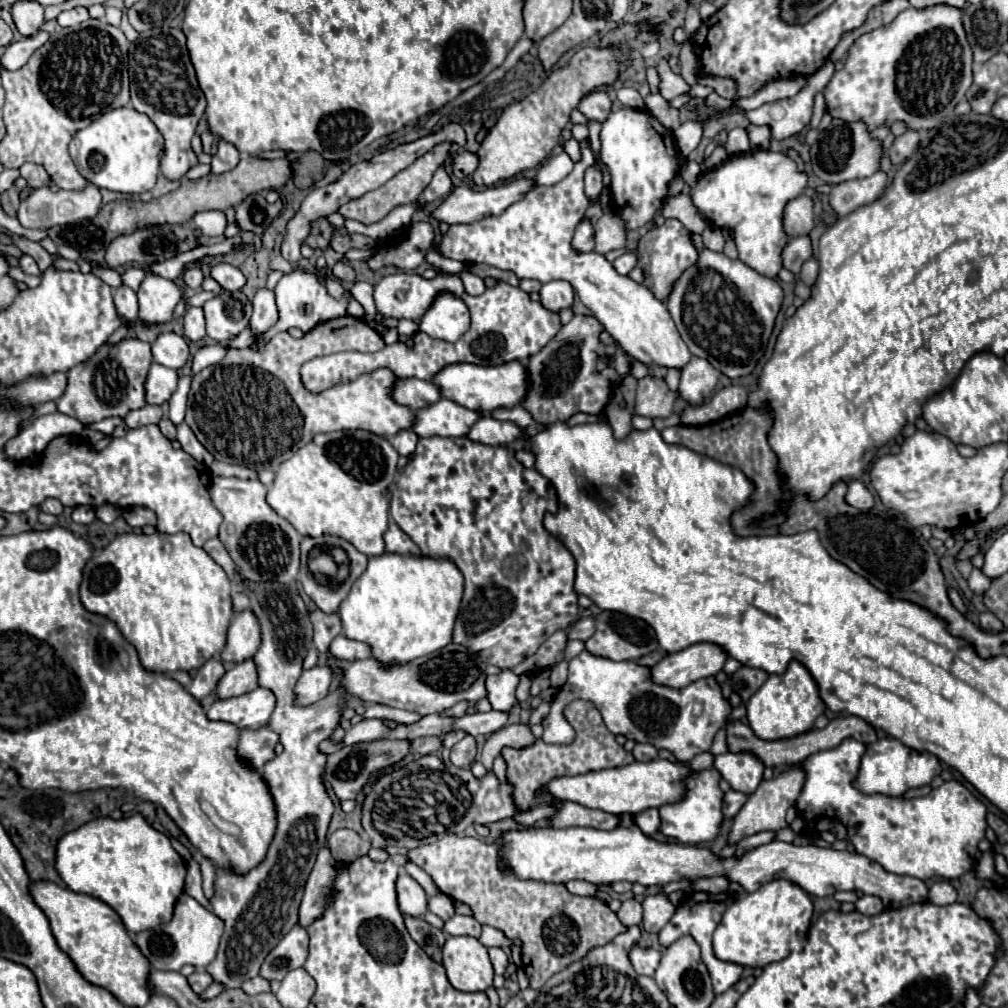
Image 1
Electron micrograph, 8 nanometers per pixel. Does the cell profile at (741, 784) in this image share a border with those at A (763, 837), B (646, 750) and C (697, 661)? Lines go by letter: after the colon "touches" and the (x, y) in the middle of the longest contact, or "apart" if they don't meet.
A: apart
B: apart
C: apart

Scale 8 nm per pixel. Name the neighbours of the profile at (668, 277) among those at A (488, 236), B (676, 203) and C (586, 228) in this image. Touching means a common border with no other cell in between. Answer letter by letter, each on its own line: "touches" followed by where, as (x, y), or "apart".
A: touches (652, 292)
B: touches (680, 223)
C: apart

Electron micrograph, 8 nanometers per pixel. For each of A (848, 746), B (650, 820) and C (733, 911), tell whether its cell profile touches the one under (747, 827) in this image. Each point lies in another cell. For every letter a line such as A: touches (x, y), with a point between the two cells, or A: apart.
A: touches (803, 783)
B: apart
C: apart

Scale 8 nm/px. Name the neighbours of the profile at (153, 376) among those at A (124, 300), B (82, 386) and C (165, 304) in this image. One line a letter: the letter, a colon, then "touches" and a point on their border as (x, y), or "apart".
A: apart
B: touches (143, 382)
C: apart

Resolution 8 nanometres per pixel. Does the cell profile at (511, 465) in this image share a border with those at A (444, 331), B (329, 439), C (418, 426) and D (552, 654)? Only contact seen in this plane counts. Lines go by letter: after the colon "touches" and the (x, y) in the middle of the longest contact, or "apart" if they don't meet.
A: apart
B: touches (388, 508)
C: touches (443, 436)
D: touches (538, 646)

